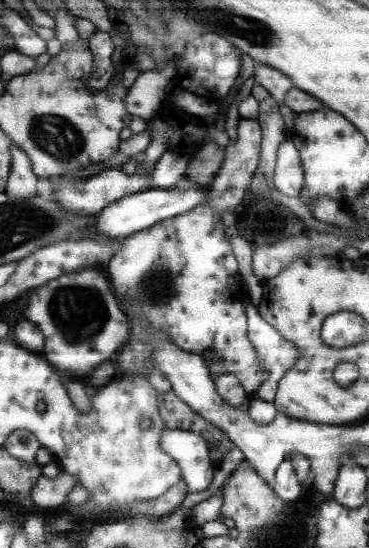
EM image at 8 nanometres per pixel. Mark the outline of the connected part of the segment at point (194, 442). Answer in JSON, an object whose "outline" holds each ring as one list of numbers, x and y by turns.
{"outline":[[166,429,162,433,162,448,181,466,189,493,208,489,215,465,210,458,207,439,202,434,193,430]]}

